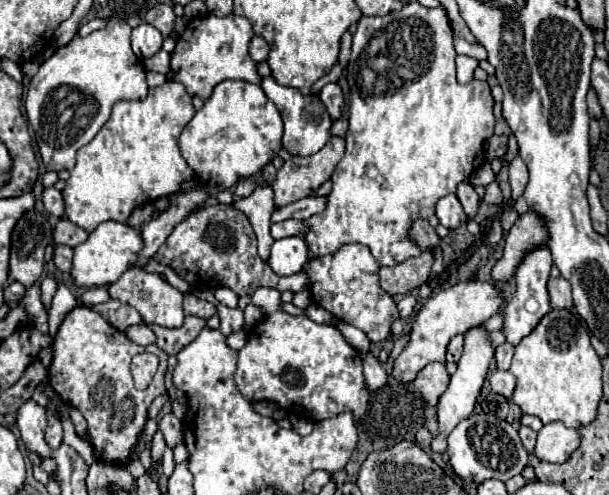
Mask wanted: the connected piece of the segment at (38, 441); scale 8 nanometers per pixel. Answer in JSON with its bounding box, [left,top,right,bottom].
[17,398,53,458]

